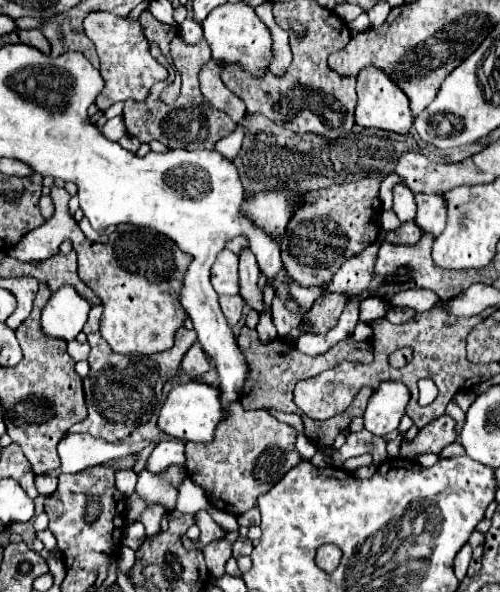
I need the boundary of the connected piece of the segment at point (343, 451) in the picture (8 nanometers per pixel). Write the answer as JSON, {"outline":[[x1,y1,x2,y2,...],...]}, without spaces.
{"outline":[[360,430,360,432,350,432,346,438,346,444,342,448,334,448,332,450,332,466,342,468,344,460,360,456,360,454,372,454,374,462,380,464,386,458,386,442,374,434,370,434,368,430]]}

